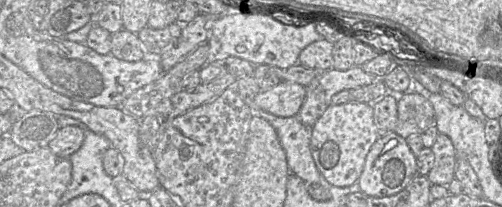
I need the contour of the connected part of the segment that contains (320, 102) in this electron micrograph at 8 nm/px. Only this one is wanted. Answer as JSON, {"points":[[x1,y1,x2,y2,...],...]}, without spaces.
{"points":[[357,65,347,70,331,68,320,72,306,86,305,100,297,116,304,125,312,128,331,105,335,94,342,90,370,86,376,79,383,78,377,78]]}

